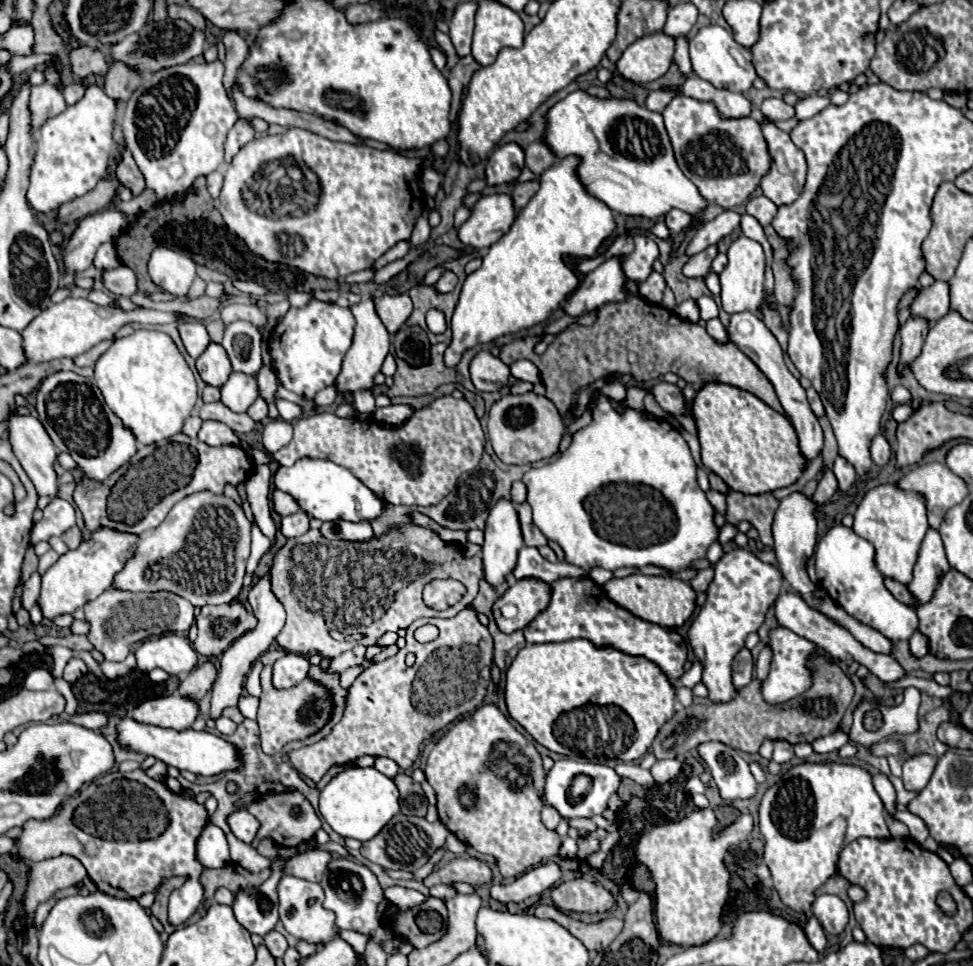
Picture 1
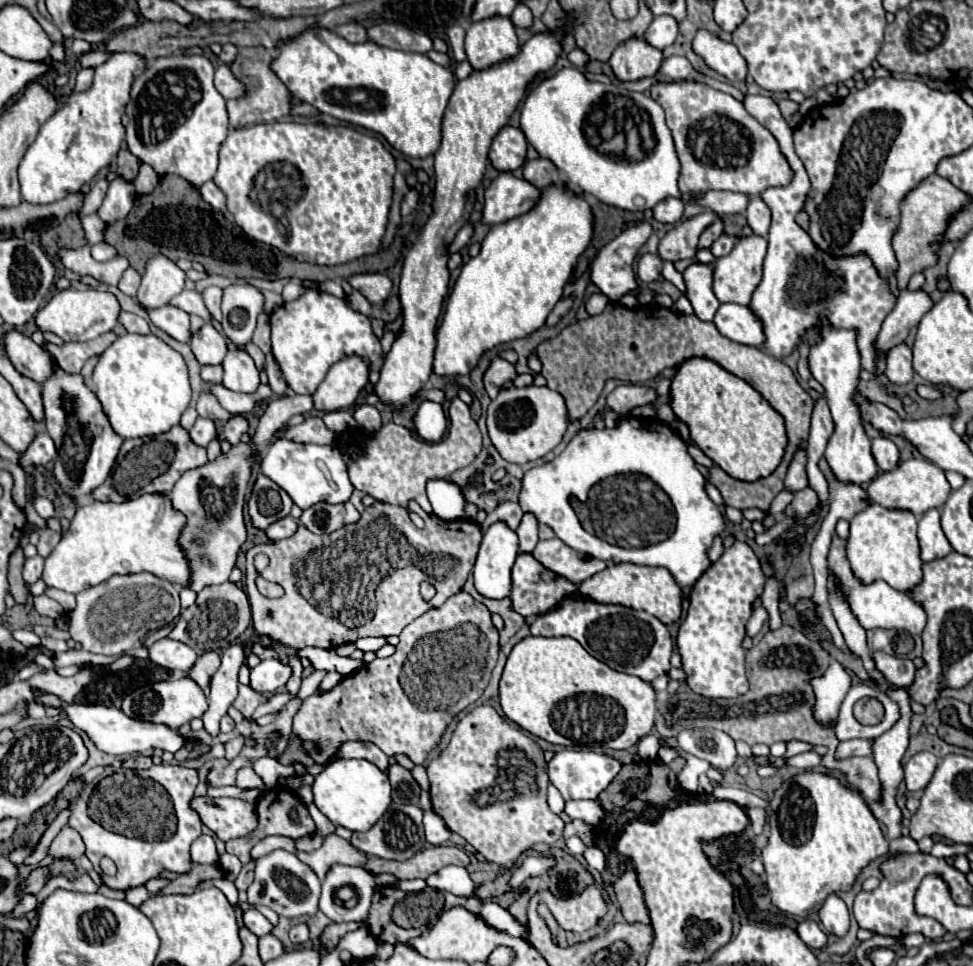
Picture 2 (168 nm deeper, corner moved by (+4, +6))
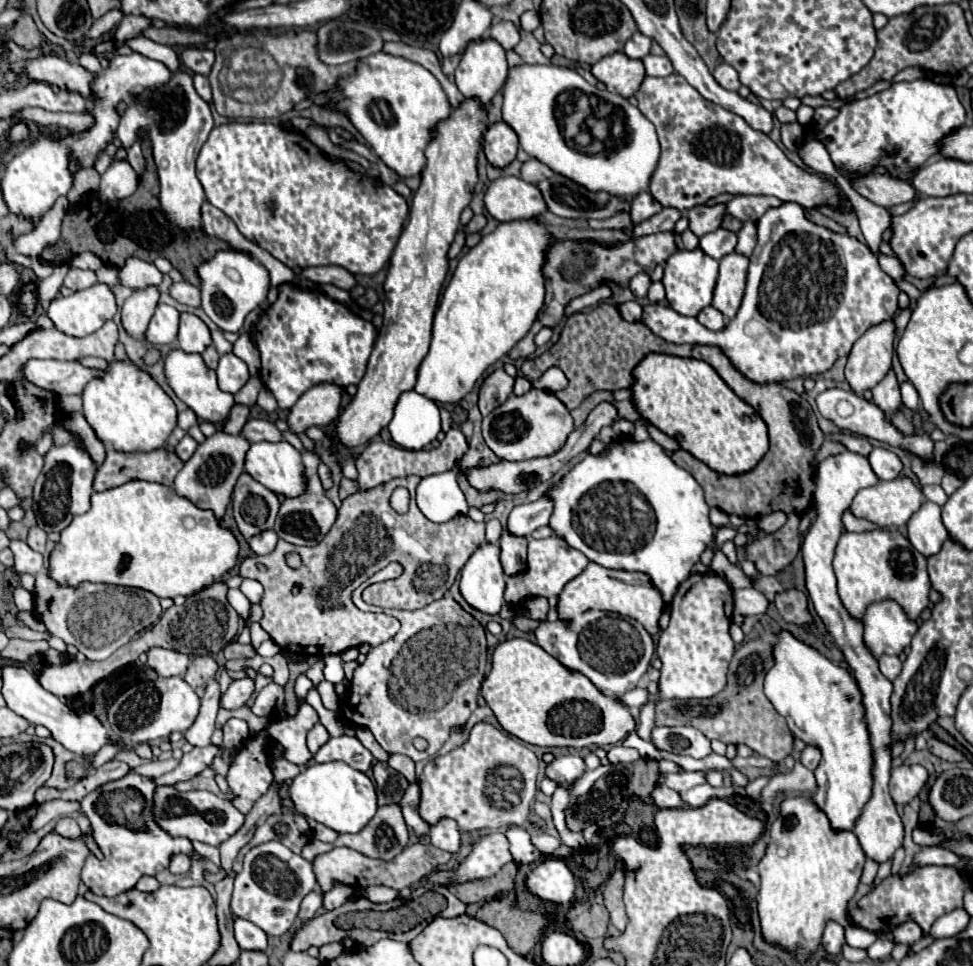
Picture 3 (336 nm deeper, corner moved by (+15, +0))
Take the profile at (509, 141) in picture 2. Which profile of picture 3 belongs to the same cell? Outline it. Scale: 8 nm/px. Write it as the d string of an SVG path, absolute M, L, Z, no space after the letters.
M505 121L493 123L485 131L485 147L483 149L485 149L489 163L503 169L517 155L517 149L519 149L517 133Z

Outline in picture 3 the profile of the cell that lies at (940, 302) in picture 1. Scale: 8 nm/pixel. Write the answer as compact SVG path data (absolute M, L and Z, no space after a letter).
M883 321L857 339L845 365L845 379L853 393L863 395L863 391L873 389L879 381L883 381L891 369L893 341L893 321Z

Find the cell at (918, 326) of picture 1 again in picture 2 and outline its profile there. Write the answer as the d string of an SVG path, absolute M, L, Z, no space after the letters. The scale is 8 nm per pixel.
M900 343L888 351L888 361L886 361L886 377L892 383L904 385L912 379L914 369L912 369L912 347L906 343Z

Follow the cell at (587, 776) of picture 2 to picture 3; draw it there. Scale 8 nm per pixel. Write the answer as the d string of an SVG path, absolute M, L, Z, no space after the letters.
M563 755L553 759L553 763L547 765L547 777L559 781L559 785L569 785L583 777L585 773L585 763L579 755Z

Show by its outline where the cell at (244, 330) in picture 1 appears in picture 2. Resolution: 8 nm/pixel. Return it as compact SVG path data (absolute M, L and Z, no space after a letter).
M230 285L222 299L222 329L224 335L244 351L252 341L256 317L262 313L262 295L250 285Z

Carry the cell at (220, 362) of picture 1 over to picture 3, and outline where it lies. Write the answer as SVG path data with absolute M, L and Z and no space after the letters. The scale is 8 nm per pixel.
M181 313L179 321L179 347L187 353L203 353L211 345L209 327L193 313Z

